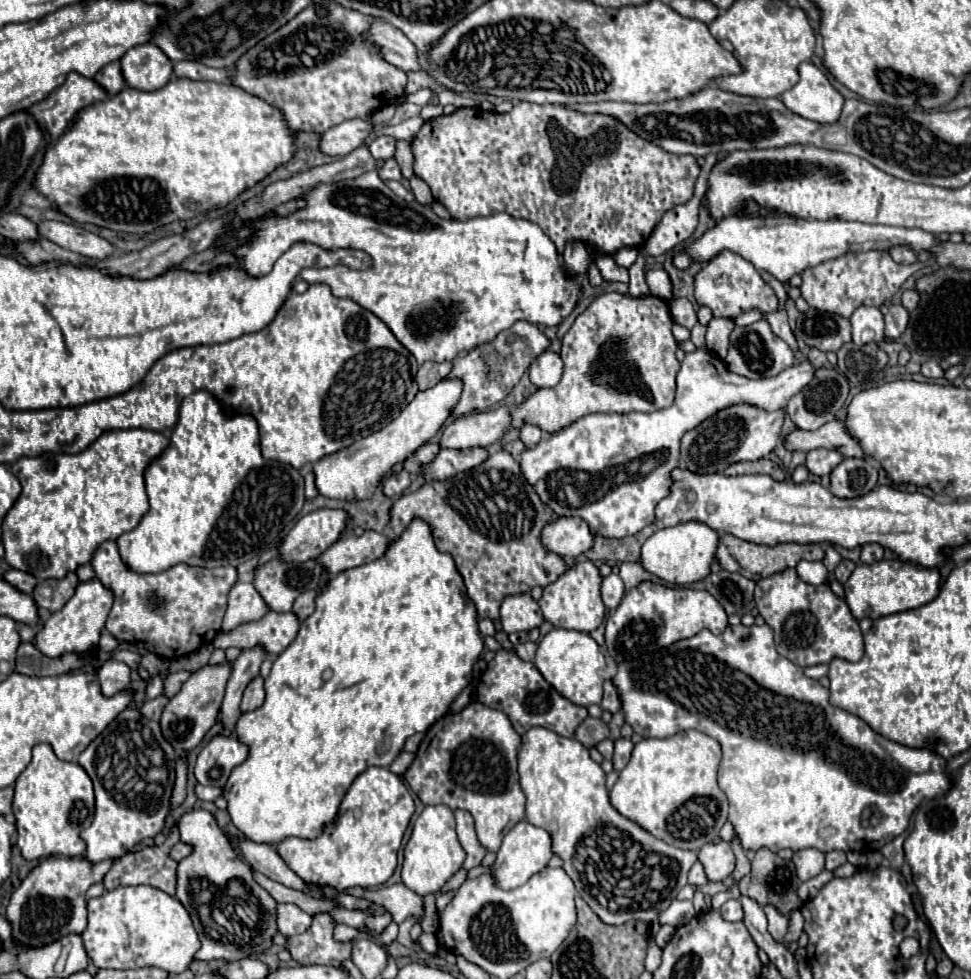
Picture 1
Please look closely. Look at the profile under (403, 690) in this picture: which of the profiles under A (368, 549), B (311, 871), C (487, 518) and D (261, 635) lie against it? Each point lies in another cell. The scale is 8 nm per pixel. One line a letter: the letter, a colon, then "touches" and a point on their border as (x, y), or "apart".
A: touches (365, 562)
B: touches (337, 810)
C: touches (450, 556)
D: touches (291, 642)

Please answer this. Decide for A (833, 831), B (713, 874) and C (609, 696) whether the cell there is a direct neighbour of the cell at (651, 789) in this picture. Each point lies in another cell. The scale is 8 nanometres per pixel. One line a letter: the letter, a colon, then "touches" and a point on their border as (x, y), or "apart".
A: touches (718, 765)
B: touches (705, 844)
C: apart

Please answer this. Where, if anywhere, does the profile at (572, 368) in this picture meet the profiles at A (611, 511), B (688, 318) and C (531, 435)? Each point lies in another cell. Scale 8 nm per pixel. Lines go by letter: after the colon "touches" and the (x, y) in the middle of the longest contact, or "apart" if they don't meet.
A: touches (624, 412)
B: touches (669, 310)
C: touches (534, 425)

